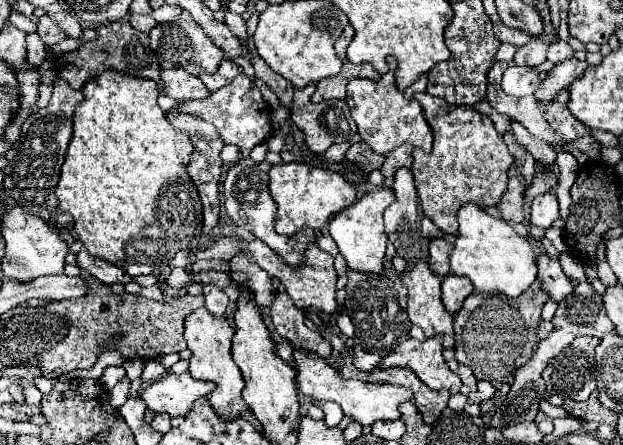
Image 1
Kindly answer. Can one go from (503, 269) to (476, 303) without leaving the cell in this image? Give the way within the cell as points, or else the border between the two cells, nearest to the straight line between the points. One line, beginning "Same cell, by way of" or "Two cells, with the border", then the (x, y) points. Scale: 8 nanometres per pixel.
Two cells, with the border (474, 291), (479, 291), (482, 293), (501, 293), (509, 298), (518, 298), (521, 294), (524, 294), (529, 289), (529, 286), (532, 286), (536, 281)

